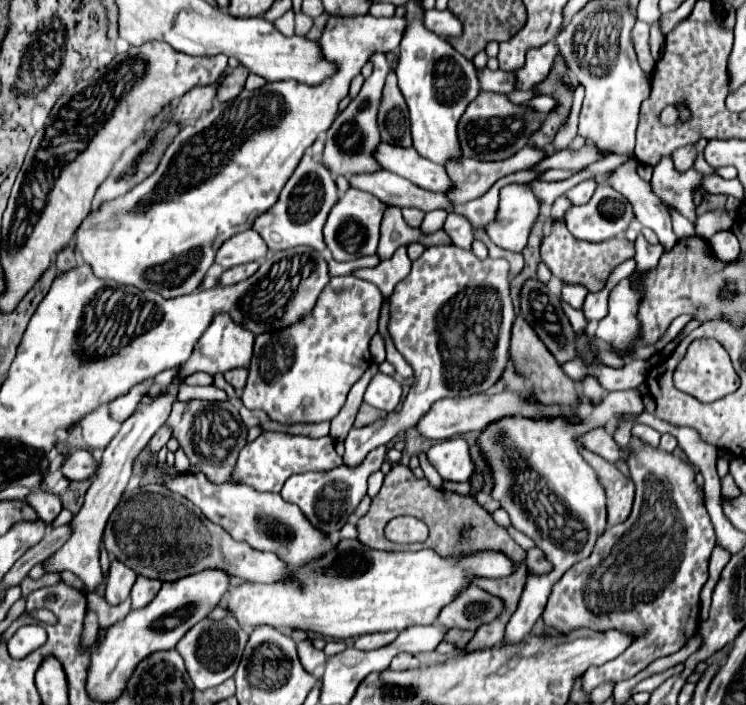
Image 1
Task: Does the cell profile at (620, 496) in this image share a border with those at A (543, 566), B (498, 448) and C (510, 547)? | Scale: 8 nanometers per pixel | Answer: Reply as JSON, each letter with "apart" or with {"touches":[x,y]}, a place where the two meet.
{"A":"apart","B":{"touches":[598,481]},"C":"apart"}

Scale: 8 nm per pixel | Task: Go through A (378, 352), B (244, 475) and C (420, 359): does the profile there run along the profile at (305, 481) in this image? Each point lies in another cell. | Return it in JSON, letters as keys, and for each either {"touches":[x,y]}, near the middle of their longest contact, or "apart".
{"A":"apart","B":{"touches":[309,471]},"C":{"touches":[364,458]}}

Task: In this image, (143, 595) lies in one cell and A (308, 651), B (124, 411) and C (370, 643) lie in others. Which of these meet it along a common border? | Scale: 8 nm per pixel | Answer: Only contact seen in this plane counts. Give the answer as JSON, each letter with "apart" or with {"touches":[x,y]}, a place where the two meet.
{"A":"apart","B":"apart","C":"apart"}

